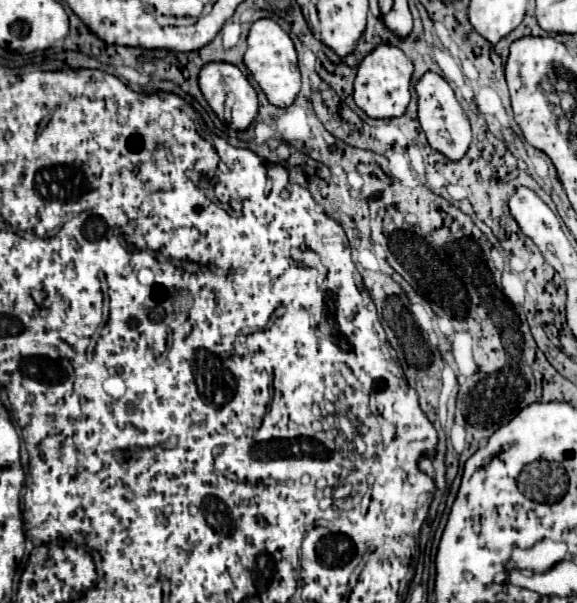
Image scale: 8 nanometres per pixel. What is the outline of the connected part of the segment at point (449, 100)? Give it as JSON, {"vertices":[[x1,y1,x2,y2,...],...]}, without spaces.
{"vertices":[[428,72,416,84,416,92,418,92,418,118,420,118,420,124,422,124,422,130,426,132,428,144,436,152,444,154,448,160,454,160,454,162,462,160,464,154,468,152,472,132,470,132,470,122,468,122,464,110,460,108,450,84,442,76]]}

